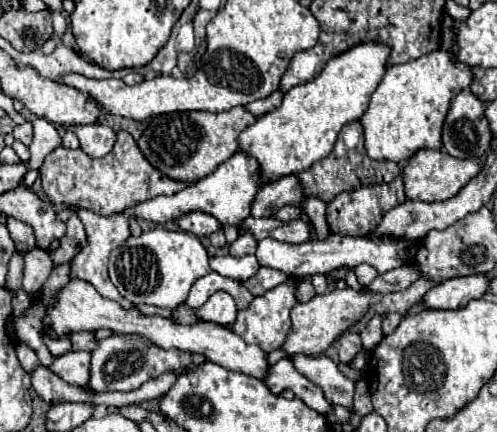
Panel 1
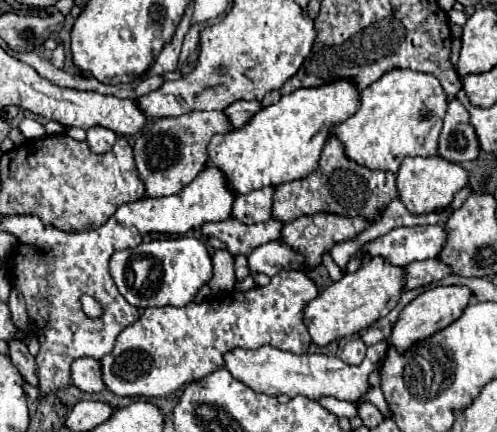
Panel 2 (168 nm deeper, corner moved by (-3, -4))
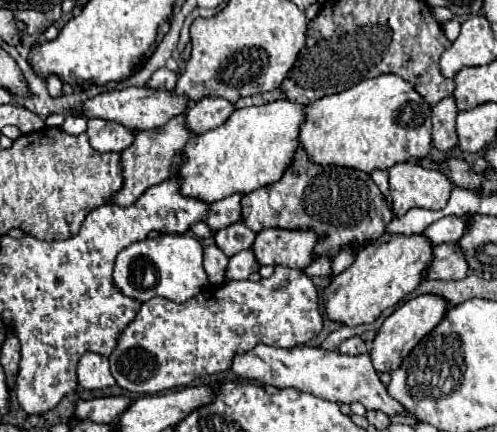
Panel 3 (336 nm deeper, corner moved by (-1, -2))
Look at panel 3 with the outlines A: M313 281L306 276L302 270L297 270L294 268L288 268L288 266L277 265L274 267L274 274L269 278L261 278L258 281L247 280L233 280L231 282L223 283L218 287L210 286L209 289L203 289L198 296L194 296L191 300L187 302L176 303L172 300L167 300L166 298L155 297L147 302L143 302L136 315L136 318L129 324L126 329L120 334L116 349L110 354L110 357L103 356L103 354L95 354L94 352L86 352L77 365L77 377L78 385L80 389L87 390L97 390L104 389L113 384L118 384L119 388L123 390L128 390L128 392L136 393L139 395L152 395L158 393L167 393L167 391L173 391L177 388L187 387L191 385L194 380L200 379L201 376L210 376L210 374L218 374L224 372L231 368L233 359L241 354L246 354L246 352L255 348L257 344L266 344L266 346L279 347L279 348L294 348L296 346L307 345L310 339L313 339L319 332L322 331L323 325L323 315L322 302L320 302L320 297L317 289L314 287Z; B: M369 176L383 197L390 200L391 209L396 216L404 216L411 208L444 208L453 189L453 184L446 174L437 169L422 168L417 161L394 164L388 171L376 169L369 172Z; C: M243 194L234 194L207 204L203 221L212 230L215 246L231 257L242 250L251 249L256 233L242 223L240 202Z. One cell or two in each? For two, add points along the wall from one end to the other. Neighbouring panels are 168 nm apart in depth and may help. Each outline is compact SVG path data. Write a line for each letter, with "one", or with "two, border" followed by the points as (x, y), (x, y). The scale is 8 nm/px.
A: two, border (109, 357), (109, 370), (117, 383)
B: two, border (388, 171), (387, 184), (390, 199)
C: two, border (240, 222), (230, 223), (213, 233)

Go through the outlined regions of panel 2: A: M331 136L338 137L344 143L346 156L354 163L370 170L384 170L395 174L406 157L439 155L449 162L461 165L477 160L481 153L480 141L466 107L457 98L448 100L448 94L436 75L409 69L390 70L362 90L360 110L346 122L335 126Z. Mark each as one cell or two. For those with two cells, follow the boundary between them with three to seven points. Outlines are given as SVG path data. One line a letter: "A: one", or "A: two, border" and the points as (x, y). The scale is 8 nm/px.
A: two, border (449, 101), (443, 115), (442, 128), (437, 142), (438, 154)

